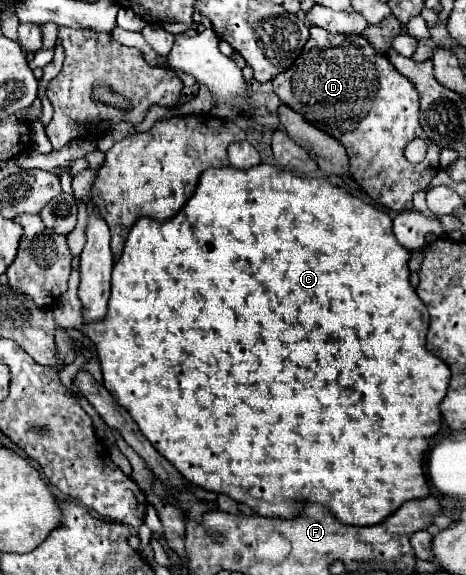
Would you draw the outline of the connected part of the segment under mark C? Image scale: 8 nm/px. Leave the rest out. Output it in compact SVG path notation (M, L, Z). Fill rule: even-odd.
M256 165L252 169L246 171L238 171L234 167L224 167L224 169L208 169L200 175L198 187L194 191L194 195L190 197L190 201L184 205L184 209L180 209L180 213L164 223L160 221L152 221L148 217L142 217L134 229L130 229L130 235L126 239L122 257L116 261L114 271L112 271L112 297L108 303L108 315L104 321L94 321L94 323L84 323L82 321L82 303L78 301L78 287L80 283L79 270L72 270L68 281L68 289L64 295L58 297L54 307L54 315L56 315L56 323L58 327L64 329L78 329L82 331L98 349L98 359L100 359L100 367L102 367L102 375L104 375L104 385L106 389L114 395L114 399L126 409L130 411L132 419L138 423L140 431L146 435L146 439L158 449L158 453L162 457L166 457L180 473L182 477L186 477L190 483L206 489L206 491L214 491L214 493L224 493L228 497L232 497L238 503L248 505L250 509L254 509L258 515L262 517L274 517L274 519L292 519L296 515L296 501L298 503L322 503L328 509L332 509L332 513L336 513L336 517L340 517L340 521L344 521L346 525L358 525L358 527L366 527L366 525L378 525L382 523L386 517L390 517L392 513L396 513L406 501L412 499L422 499L430 495L428 489L428 481L424 477L424 469L422 469L422 457L424 451L428 449L428 439L432 435L436 435L436 431L440 429L442 417L440 417L440 401L444 399L446 391L448 391L448 381L450 381L450 369L448 365L434 357L428 349L426 349L426 331L428 331L428 311L426 305L422 303L422 299L416 295L414 287L410 285L410 269L408 269L408 261L410 261L410 251L400 245L392 233L392 217L384 211L378 209L370 203L364 203L362 199L350 195L346 189L340 189L336 185L332 185L326 179L312 179L312 177L296 177L290 171L284 171L282 167L274 167L274 165Z

